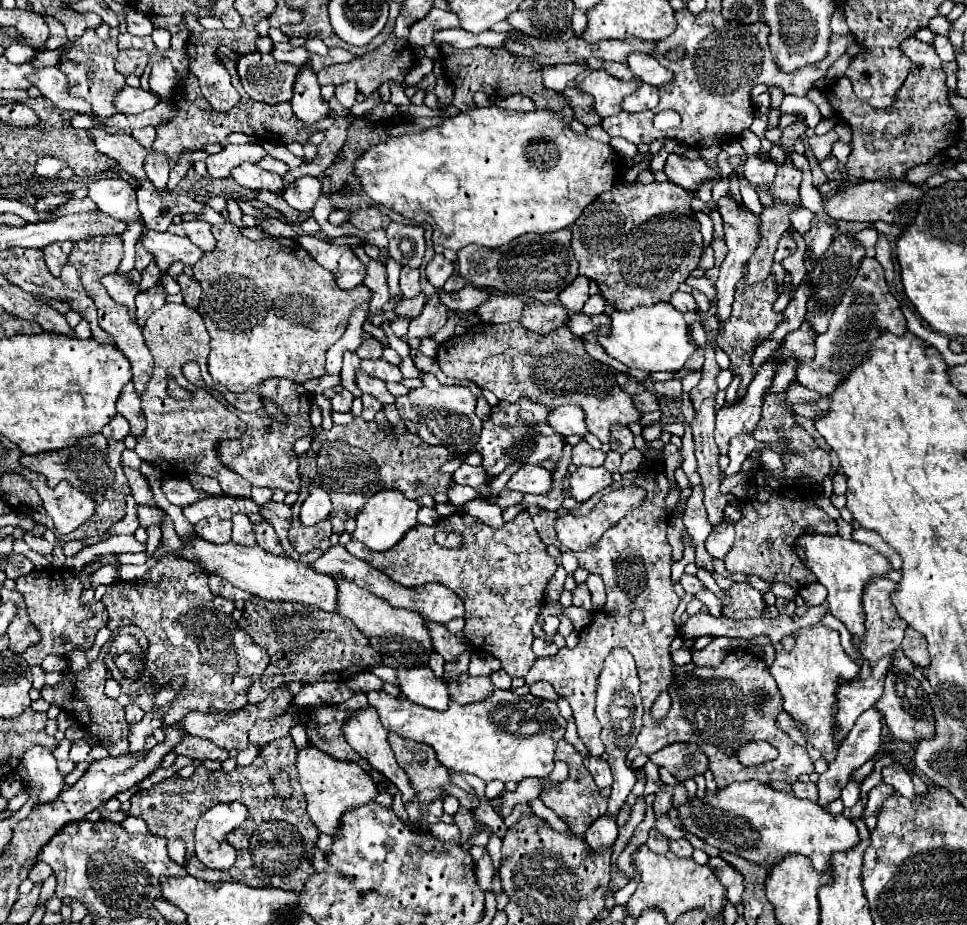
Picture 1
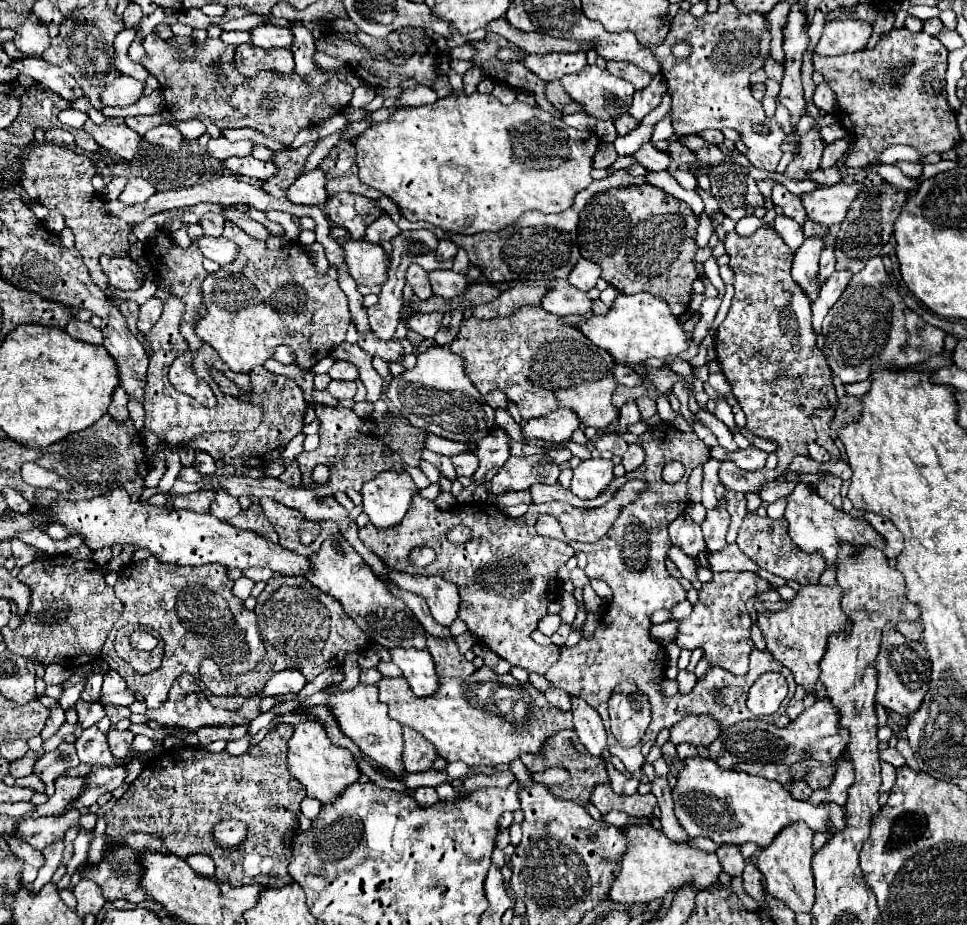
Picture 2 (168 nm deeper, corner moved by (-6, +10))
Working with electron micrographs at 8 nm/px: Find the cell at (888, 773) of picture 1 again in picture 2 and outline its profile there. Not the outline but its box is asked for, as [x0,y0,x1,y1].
[880,747,906,769]

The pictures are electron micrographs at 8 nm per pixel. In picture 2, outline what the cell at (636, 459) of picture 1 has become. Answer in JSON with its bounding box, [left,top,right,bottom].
[622,443,644,471]

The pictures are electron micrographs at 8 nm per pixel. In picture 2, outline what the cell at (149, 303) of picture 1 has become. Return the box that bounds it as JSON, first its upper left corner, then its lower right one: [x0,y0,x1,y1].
[138,297,162,333]

